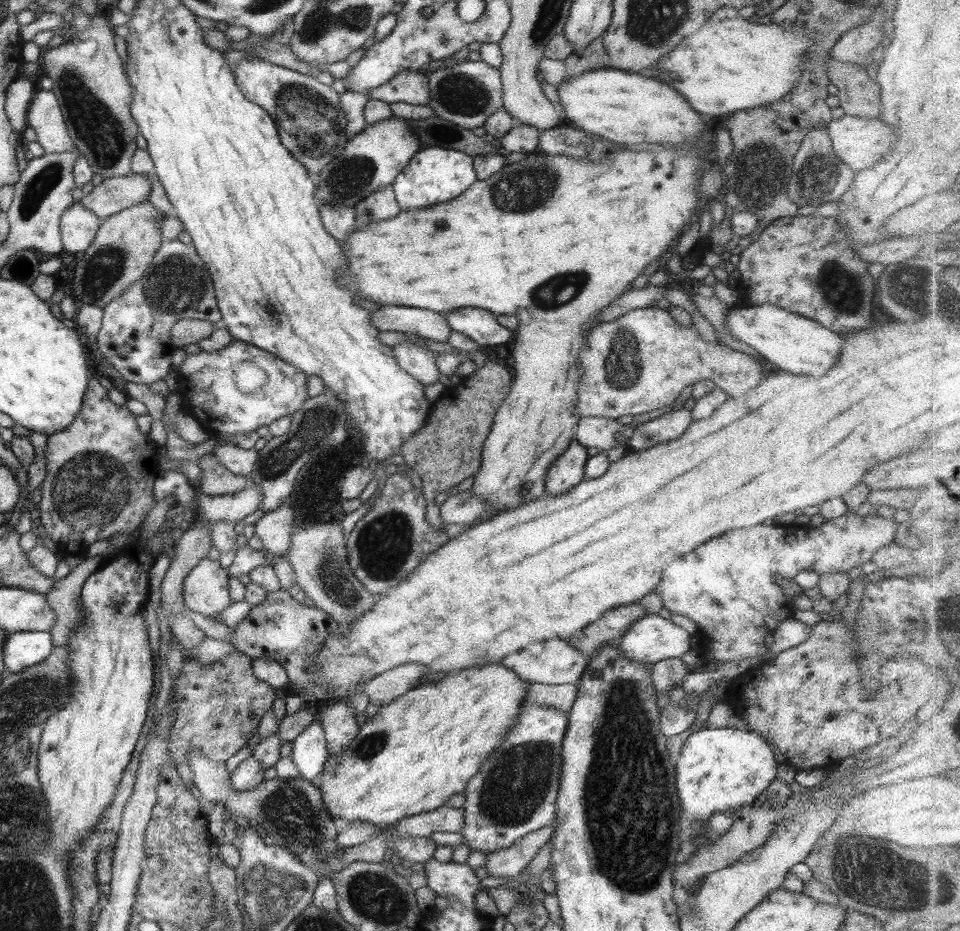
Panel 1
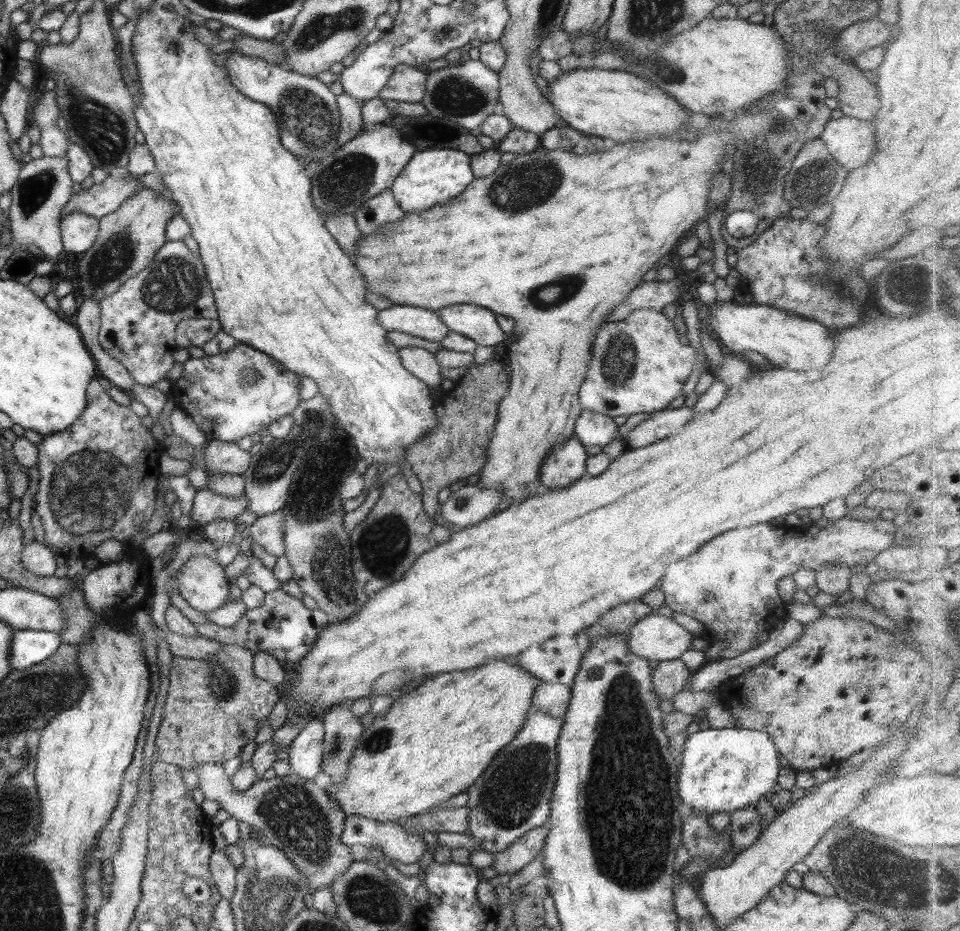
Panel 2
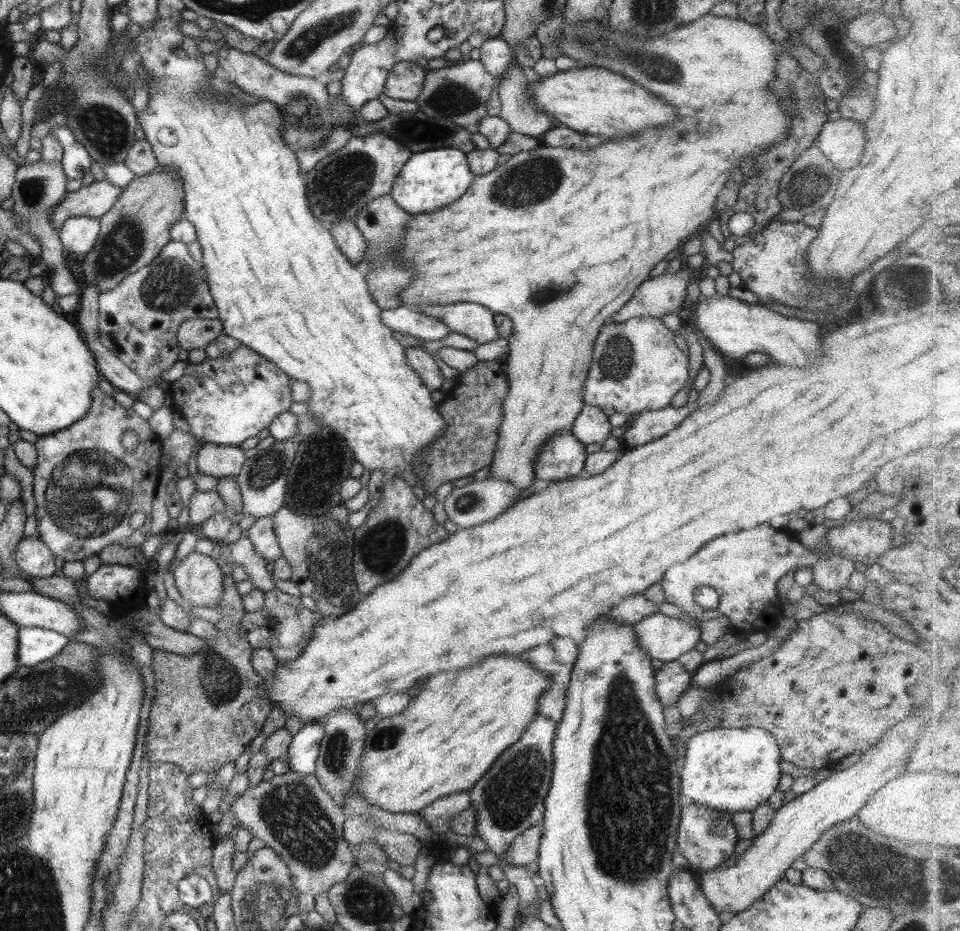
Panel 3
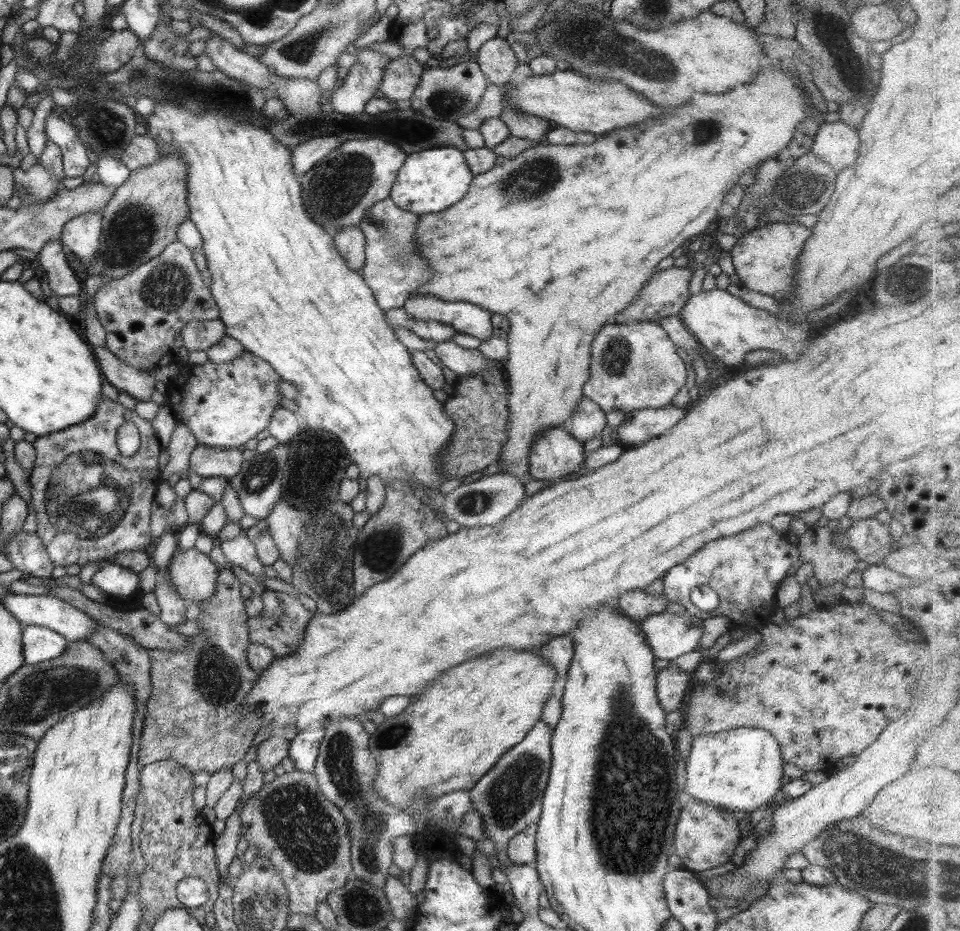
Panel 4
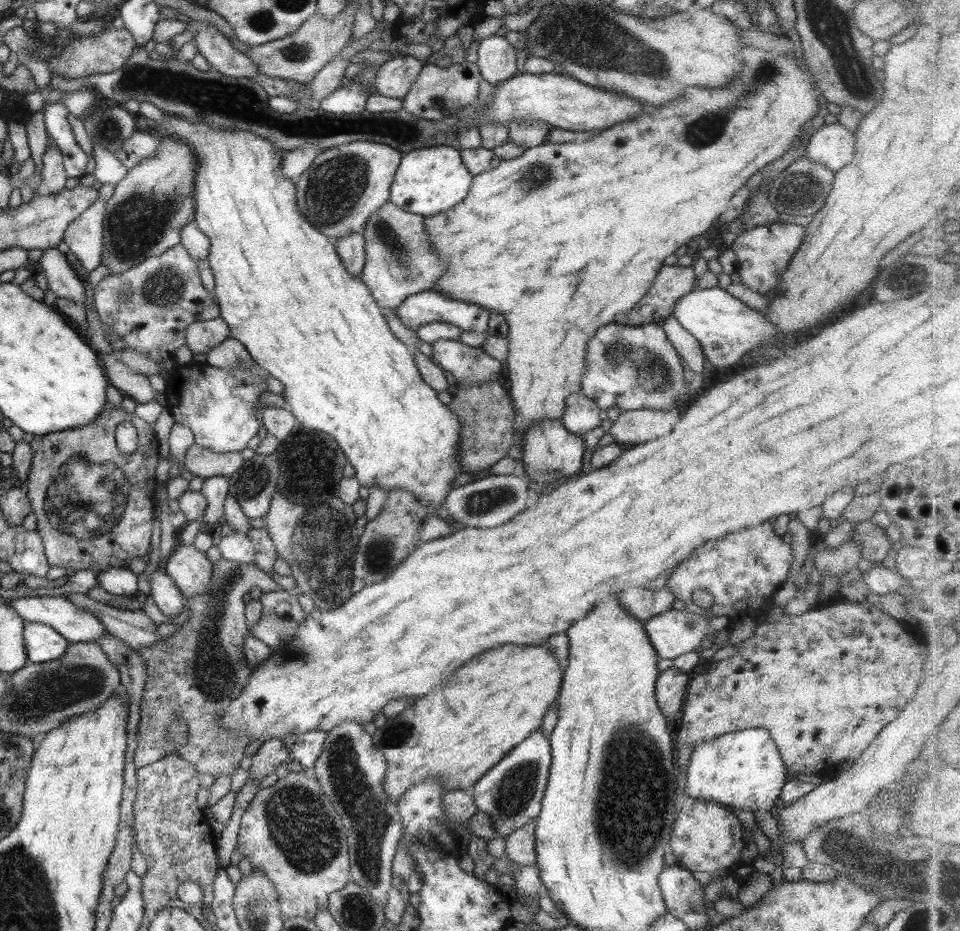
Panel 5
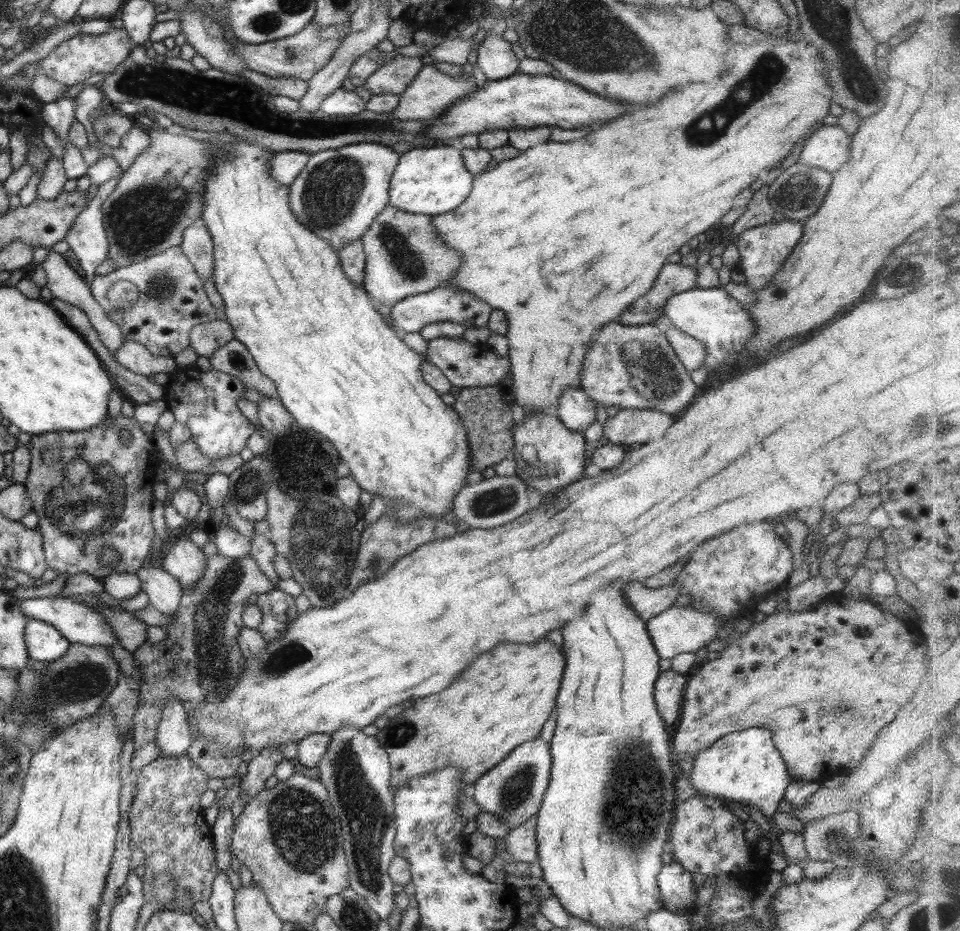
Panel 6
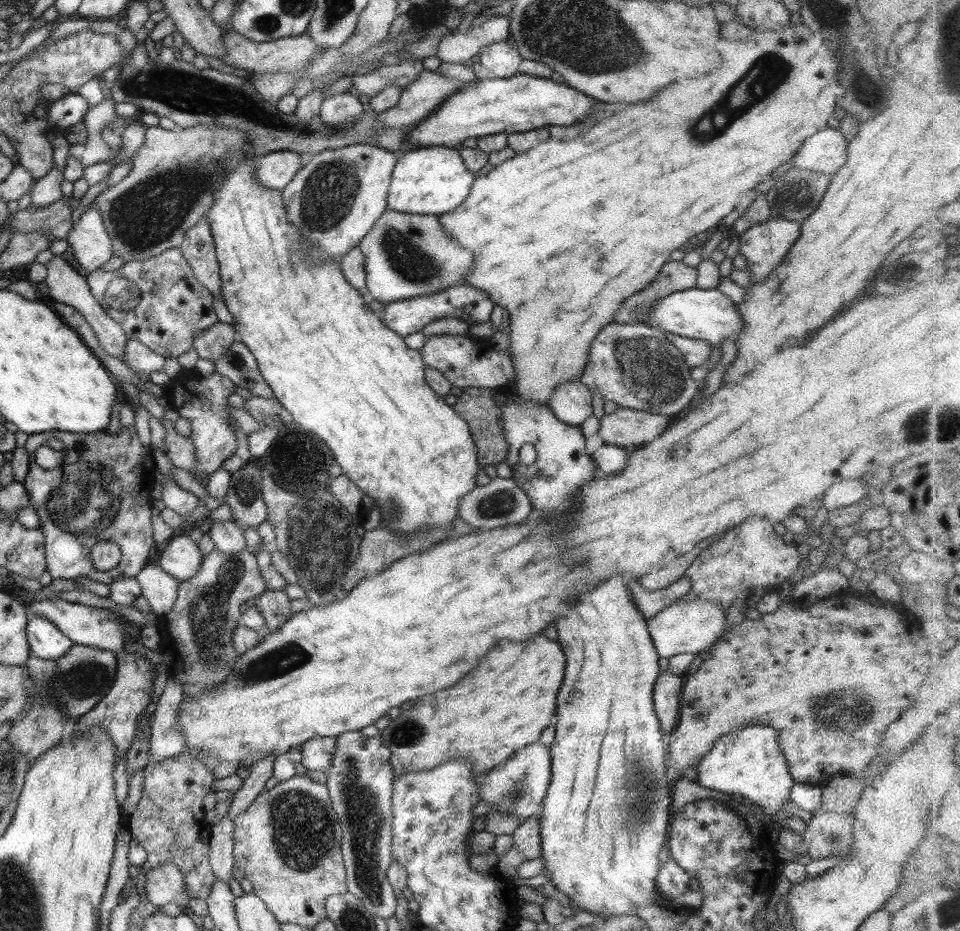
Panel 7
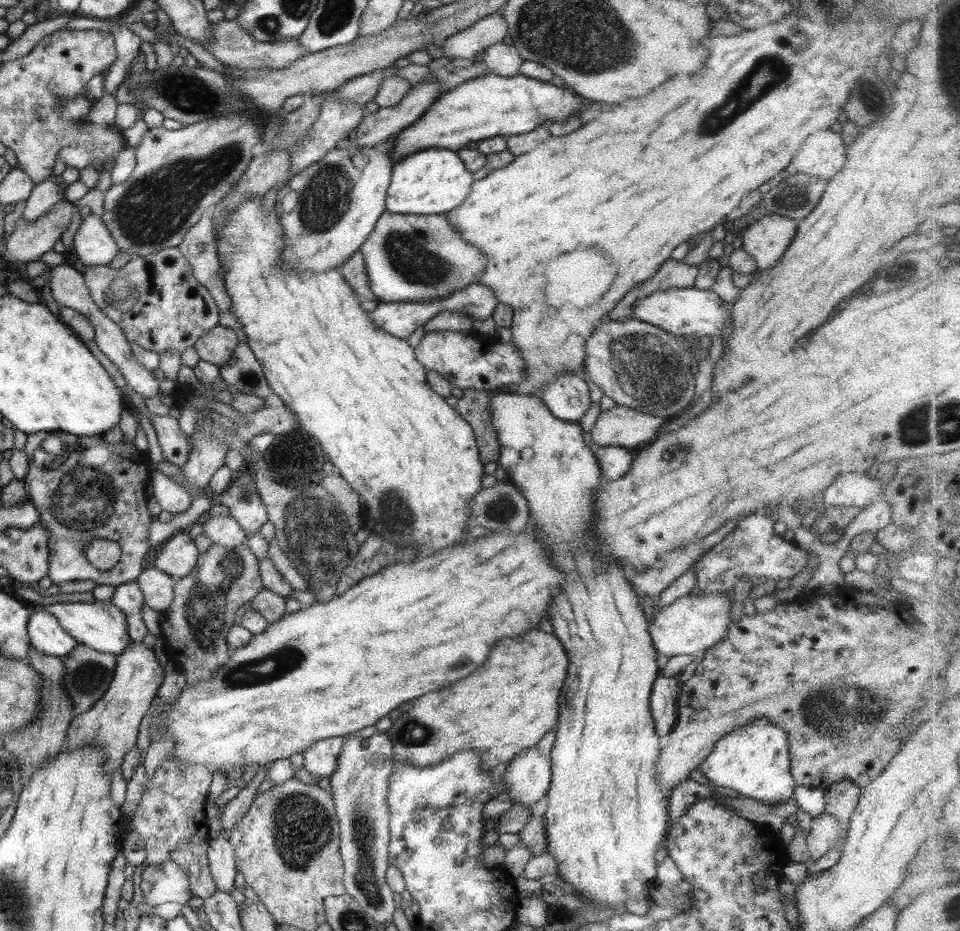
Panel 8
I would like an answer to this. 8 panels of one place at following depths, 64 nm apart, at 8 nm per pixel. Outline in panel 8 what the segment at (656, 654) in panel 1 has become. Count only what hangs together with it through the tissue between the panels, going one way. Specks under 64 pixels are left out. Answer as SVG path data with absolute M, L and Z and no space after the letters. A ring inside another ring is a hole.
M711 593L689 594L675 599L671 604L659 608L655 618L648 623L648 634L654 650L661 656L679 656L679 654L693 654L699 657L704 650L711 648L725 637L727 626L731 622L732 595Z

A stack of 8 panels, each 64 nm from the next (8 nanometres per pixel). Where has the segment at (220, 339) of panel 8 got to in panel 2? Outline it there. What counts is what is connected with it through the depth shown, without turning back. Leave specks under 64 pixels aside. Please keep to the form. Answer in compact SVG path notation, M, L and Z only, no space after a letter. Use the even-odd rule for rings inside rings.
M183 319L177 322L173 340L178 349L188 349L189 346L201 348L207 340L211 340L220 330L217 319Z

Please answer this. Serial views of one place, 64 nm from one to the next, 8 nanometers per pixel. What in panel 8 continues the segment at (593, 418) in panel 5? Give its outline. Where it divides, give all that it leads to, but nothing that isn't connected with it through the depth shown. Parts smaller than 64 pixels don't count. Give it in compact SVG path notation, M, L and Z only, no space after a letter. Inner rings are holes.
M577 372L559 373L552 382L542 386L539 398L550 410L550 414L563 422L578 423L591 404L586 383Z

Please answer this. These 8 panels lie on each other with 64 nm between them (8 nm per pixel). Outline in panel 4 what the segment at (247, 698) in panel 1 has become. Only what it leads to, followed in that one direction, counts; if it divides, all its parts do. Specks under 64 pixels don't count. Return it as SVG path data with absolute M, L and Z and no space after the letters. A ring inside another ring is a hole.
M228 563L227 567L218 569L218 577L217 581L215 581L215 593L205 599L205 601L197 602L197 605L201 608L196 619L197 622L199 622L198 630L200 632L194 636L187 637L188 640L186 641L189 643L178 651L169 651L163 648L147 649L147 654L149 654L150 658L151 695L149 695L149 699L147 699L145 718L143 719L143 731L141 731L141 749L139 749L138 756L138 764L140 767L163 759L173 759L173 761L183 765L187 771L191 771L192 773L206 772L211 774L217 772L217 770L221 770L221 768L231 769L231 766L233 766L235 762L243 759L245 752L247 752L249 746L252 745L251 741L255 737L255 733L262 726L261 712L249 712L249 714L245 716L245 714L241 714L241 710L238 709L239 703L243 703L245 695L247 695L251 687L253 687L253 683L255 683L258 674L251 670L247 662L247 645L249 645L250 642L248 640L248 629L245 627L245 624L248 616L245 612L243 598L241 598L239 594L239 592L241 592L241 584L235 579L233 572L229 569L230 566L231 564Z

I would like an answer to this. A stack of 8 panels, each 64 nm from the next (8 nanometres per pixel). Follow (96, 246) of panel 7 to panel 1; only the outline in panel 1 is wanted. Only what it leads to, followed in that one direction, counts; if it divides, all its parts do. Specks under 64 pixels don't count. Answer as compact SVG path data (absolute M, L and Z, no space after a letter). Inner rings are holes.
M72 203L59 218L59 234L65 253L80 255L91 244L101 220L81 204Z

